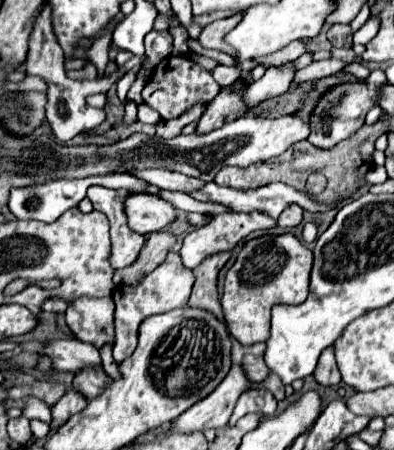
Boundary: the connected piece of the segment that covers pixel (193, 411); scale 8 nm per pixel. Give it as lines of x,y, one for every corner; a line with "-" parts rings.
232,365
226,379
206,399
198,401
198,405
192,405
178,419
174,419
174,427
186,433
204,431
210,427
224,427
232,415
238,397
250,387
252,383
246,377
246,373
242,373
242,367

